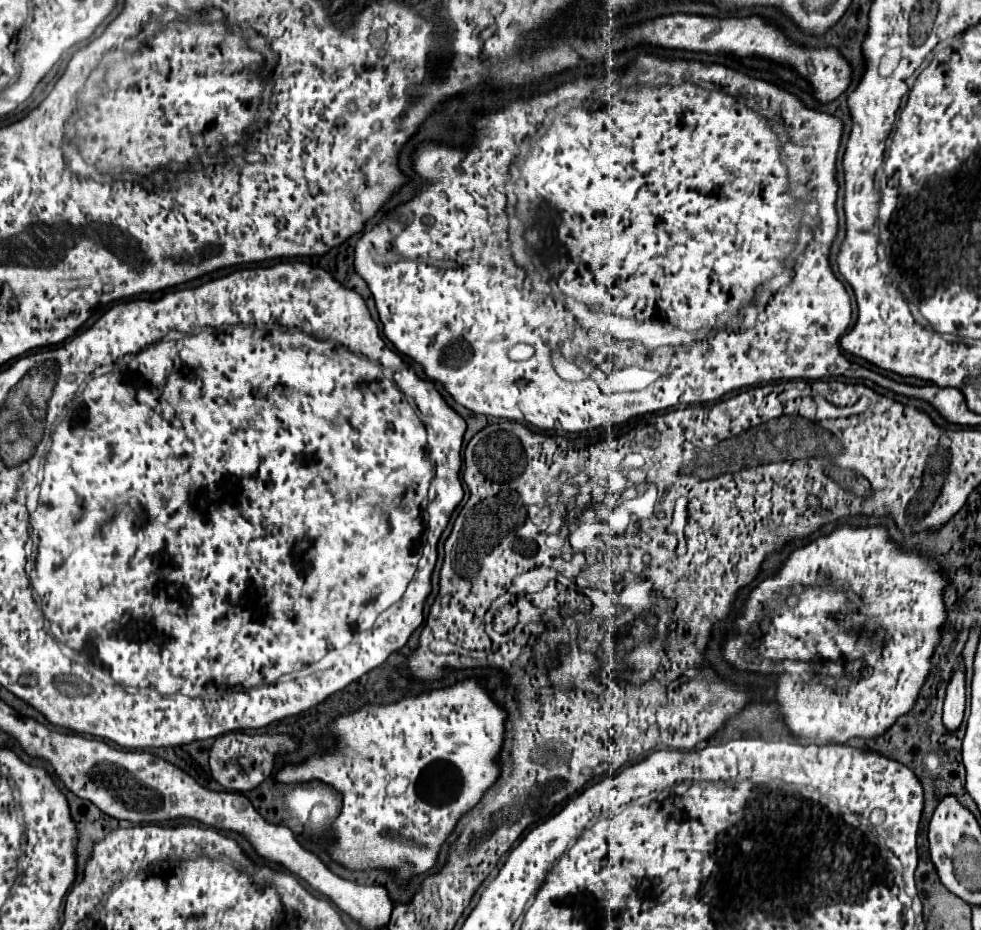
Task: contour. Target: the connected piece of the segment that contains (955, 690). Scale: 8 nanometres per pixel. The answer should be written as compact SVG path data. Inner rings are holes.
M960 659L952 675L952 681L948 683L942 720L946 731L954 733L960 729L962 719L964 719L964 663Z

